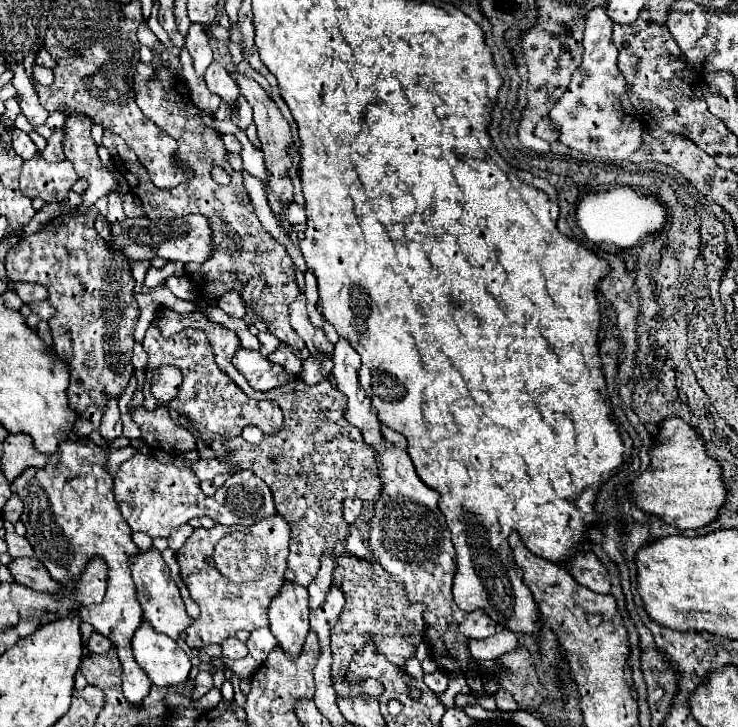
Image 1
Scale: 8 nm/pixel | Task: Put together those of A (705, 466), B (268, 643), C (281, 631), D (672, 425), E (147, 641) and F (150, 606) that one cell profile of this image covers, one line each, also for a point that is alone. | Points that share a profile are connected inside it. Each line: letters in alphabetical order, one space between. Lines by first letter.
A D
B
C
E
F

